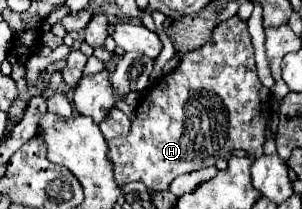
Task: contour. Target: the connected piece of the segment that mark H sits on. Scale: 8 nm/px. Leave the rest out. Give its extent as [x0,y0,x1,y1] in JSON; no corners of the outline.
[108,16,270,192]

